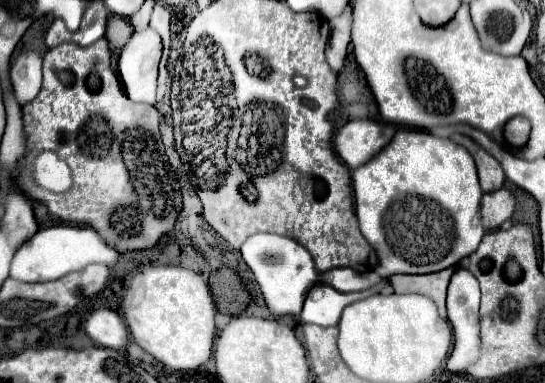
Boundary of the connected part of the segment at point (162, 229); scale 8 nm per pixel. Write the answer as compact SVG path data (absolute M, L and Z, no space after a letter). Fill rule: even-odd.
M93 71L93 75L79 75L79 79L75 75L61 75L61 105L57 107L51 105L49 109L43 109L43 105L31 107L31 111L23 111L25 113L25 135L27 135L27 155L21 157L19 161L19 169L17 169L17 181L19 187L35 201L41 201L49 207L49 211L63 219L63 221L71 221L71 223L81 223L81 225L89 225L93 227L105 241L107 245L111 245L113 249L119 249L119 253L127 253L127 251L137 251L137 249L149 249L155 247L161 237L169 235L175 229L175 221L177 221L177 213L175 211L171 217L155 217L155 215L145 215L139 211L139 197L131 185L129 179L129 171L123 163L121 157L121 133L129 127L141 127L141 125L155 125L155 107L153 105L143 105L143 103L133 103L121 89L121 83L115 75L115 71ZM111 119L117 119L117 133L115 127L109 123ZM41 151L55 151L59 157L63 157L63 161L67 161L67 165L73 171L73 185L69 191L65 193L51 193L51 191L41 191L31 177L27 175L27 161L31 161L35 155L39 155Z

